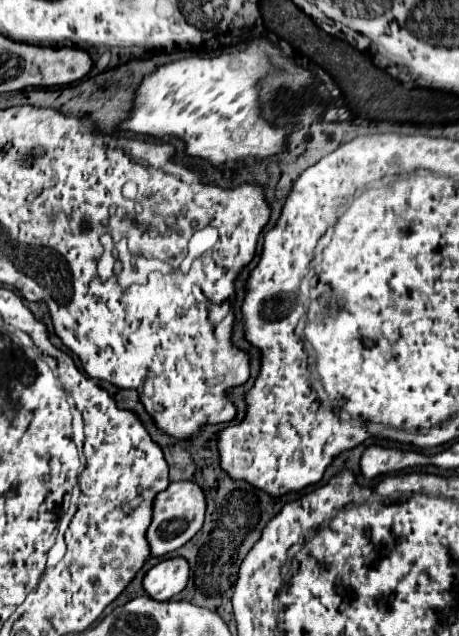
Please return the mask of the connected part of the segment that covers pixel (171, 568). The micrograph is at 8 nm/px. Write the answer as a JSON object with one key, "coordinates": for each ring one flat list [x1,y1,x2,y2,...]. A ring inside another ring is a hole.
{"coordinates":[[171,557,157,563,143,579,145,591,155,601,169,601,173,595,181,593,189,581,189,563,181,557]]}

